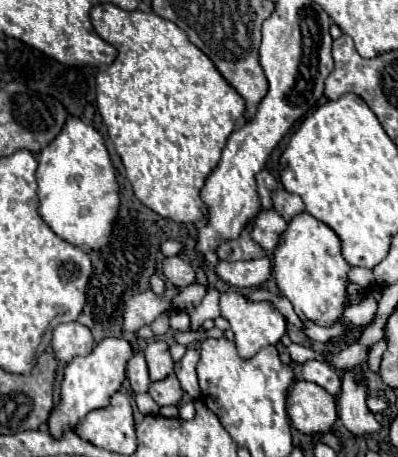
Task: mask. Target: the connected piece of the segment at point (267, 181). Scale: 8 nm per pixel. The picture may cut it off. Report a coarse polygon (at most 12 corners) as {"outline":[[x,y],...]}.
{"outline":[[270,170],[256,174],[262,208],[270,208],[270,192],[276,188],[276,178]]}

